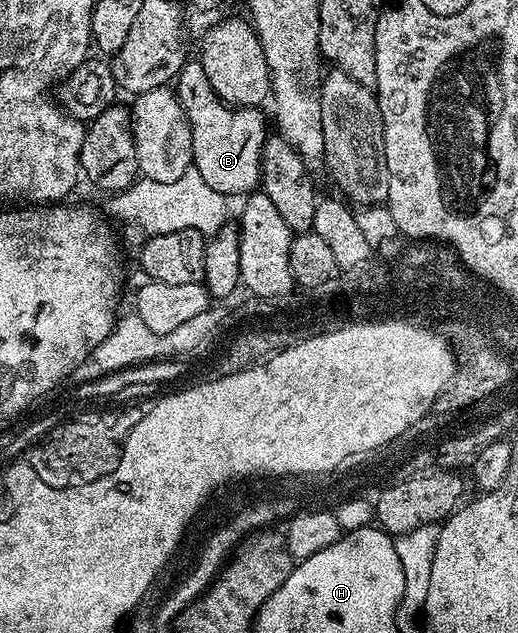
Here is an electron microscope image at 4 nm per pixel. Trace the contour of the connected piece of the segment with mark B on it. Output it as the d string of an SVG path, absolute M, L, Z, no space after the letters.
M185 59L180 68L180 74L174 81L174 91L186 118L190 122L190 134L192 135L192 167L202 174L206 181L206 186L210 190L218 190L225 198L232 196L247 197L257 191L260 184L260 155L264 141L270 135L270 124L264 121L264 116L260 113L259 107L237 108L229 106L220 99L220 95L210 86L206 78L206 70L202 70L199 59Z

